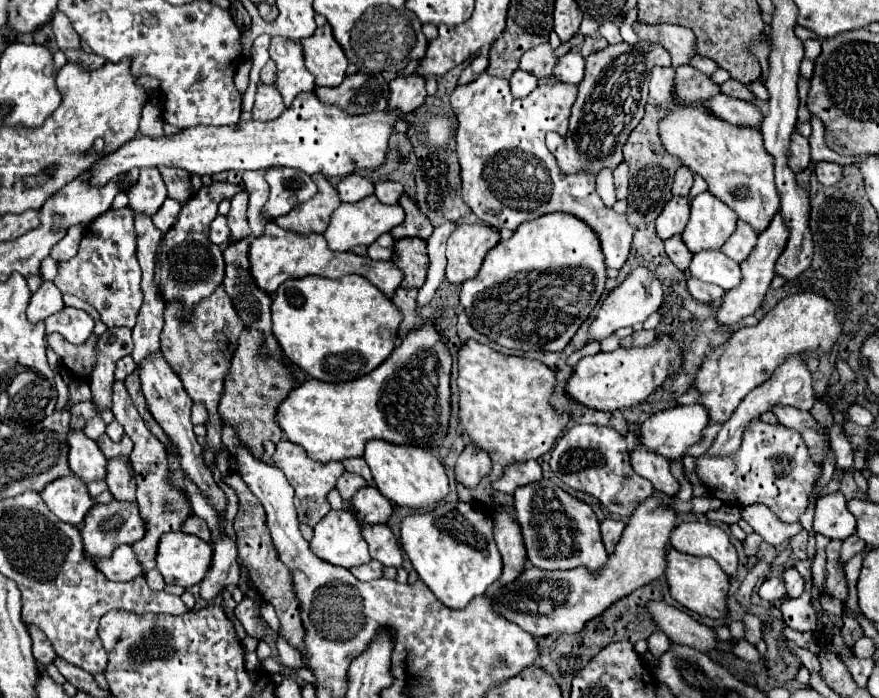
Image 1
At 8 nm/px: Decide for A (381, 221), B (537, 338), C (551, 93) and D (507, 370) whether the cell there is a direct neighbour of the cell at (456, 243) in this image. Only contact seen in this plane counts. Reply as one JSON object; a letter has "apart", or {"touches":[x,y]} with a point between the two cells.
{"A":"apart","B":{"touches":[482,262]},"C":{"touches":[488,225]},"D":"apart"}

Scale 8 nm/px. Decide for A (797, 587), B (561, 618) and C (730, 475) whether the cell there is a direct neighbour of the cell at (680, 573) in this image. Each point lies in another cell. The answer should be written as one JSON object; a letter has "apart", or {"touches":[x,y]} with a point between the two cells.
{"A":"apart","B":{"touches":[665,562]},"C":"apart"}

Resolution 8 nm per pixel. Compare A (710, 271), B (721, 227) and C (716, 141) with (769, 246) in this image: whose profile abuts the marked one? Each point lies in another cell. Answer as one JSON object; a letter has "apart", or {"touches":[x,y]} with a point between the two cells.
{"A":{"touches":[740,279]},"B":"apart","C":{"touches":[768,225]}}

